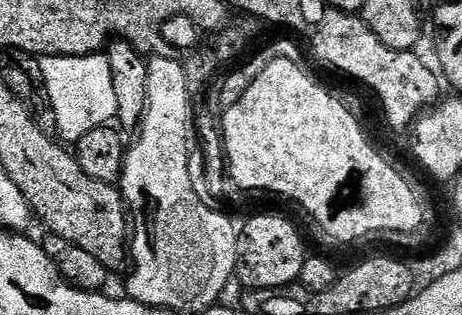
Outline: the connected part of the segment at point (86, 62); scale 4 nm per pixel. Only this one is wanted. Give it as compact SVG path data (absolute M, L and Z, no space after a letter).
M105 53L85 54L84 56L60 56L47 54L40 61L40 72L44 72L44 84L48 88L48 98L52 112L56 112L57 137L66 144L77 144L84 132L92 128L113 123L118 117L116 112L116 92L112 88L112 68L108 68Z

